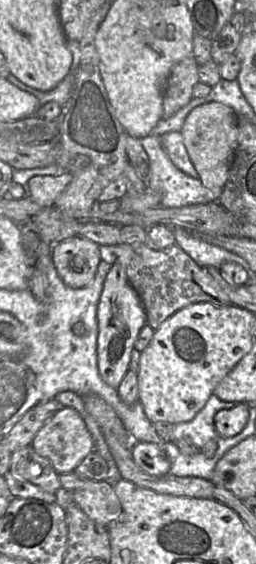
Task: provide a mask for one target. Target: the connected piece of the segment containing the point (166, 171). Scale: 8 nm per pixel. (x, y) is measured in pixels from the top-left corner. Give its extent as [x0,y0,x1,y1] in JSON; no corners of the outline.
[140,136,217,208]

